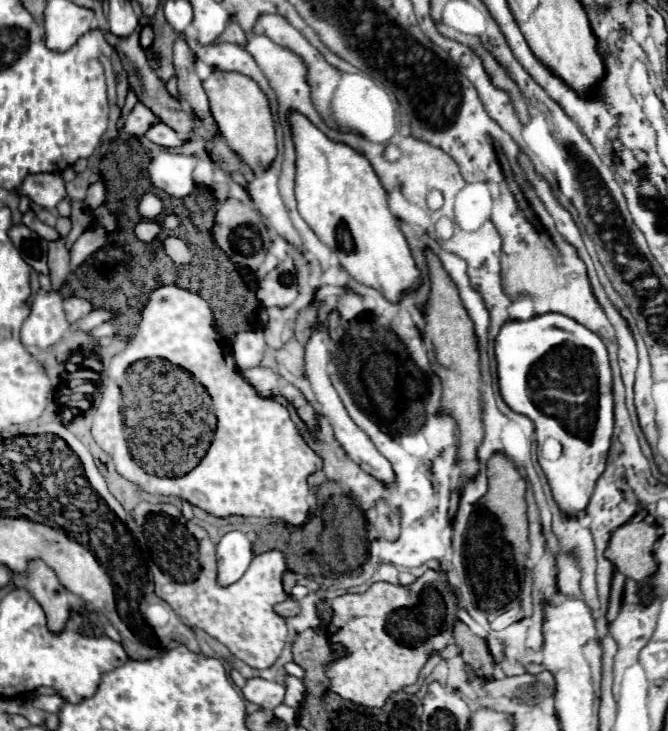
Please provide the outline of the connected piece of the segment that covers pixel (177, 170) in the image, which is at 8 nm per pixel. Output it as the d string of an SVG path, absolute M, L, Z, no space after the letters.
M160 151L152 155L148 173L154 187L166 191L172 197L186 197L194 189L194 181L192 181L194 165L196 165L196 157Z

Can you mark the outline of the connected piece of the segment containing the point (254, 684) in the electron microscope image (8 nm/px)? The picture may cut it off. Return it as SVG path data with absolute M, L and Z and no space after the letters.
M252 677L242 687L242 695L250 703L262 707L264 711L272 711L276 705L282 703L284 687L276 681L266 681L266 679L260 679L260 677Z

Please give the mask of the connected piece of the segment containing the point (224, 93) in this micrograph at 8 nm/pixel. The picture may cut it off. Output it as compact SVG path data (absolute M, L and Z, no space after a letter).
M212 71L210 77L204 81L204 91L208 95L210 109L218 123L218 129L232 147L232 151L236 151L254 173L262 173L270 169L272 161L278 155L276 129L274 129L270 101L264 95L264 91L258 87L258 83L252 77L240 73Z

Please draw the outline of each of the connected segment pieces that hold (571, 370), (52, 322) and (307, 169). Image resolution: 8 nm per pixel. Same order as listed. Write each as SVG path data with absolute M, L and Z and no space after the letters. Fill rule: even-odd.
M560 313L536 315L528 321L508 321L502 325L496 341L494 353L498 363L498 385L504 403L526 417L532 419L536 427L538 441L538 463L548 479L552 497L566 519L572 519L586 511L590 497L594 493L596 481L606 469L606 455L612 437L612 371L608 363L608 353L604 343L596 333L576 323L574 319ZM546 441L558 441L562 451L560 457L542 455Z
M40 275L40 285L42 287L32 303L32 313L24 321L20 335L24 347L48 349L64 337L70 323L62 309L62 297L50 289L50 279L46 275Z
M292 113L290 115L294 145L296 145L296 201L298 213L316 233L316 237L328 245L340 259L340 265L362 285L368 285L380 291L390 303L398 303L404 295L420 289L422 285L422 271L418 269L408 241L398 225L398 219L390 213L388 197L384 187L380 185L376 173L372 171L370 163L356 153L352 147L330 141L320 129L316 129L304 115Z

